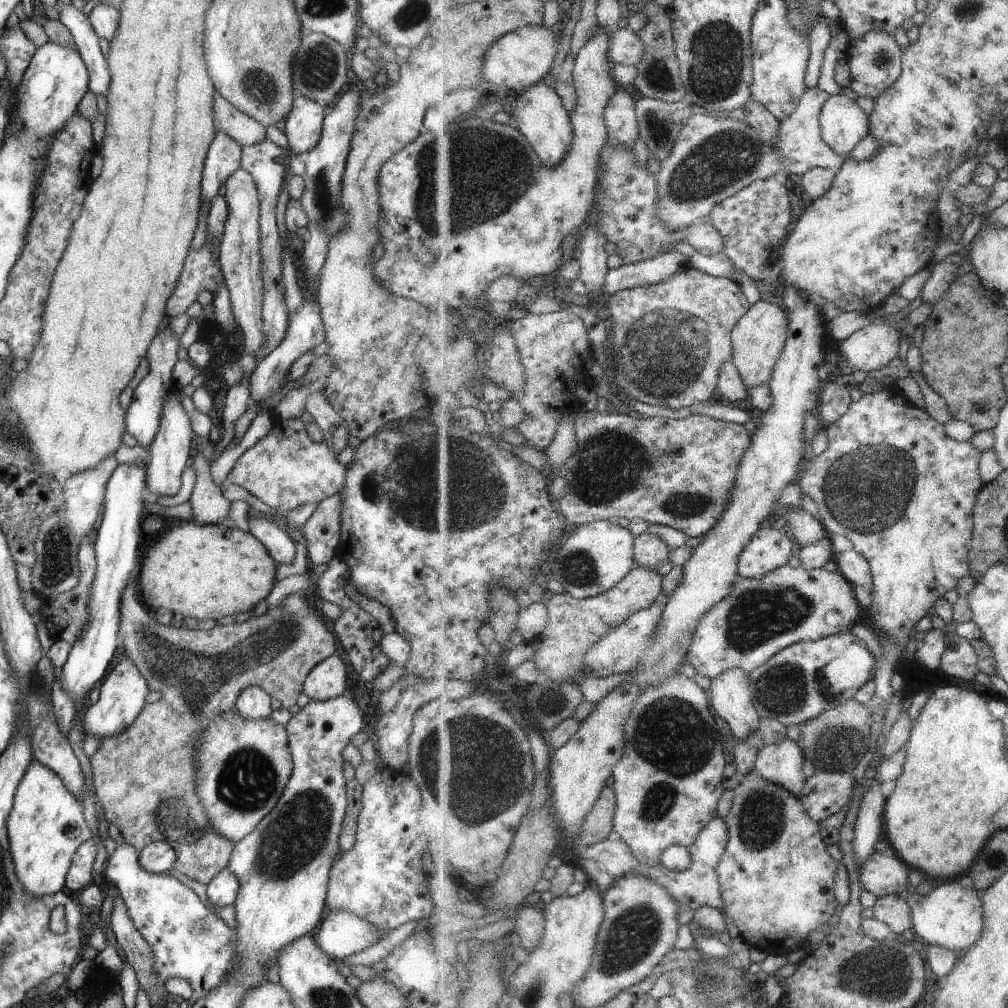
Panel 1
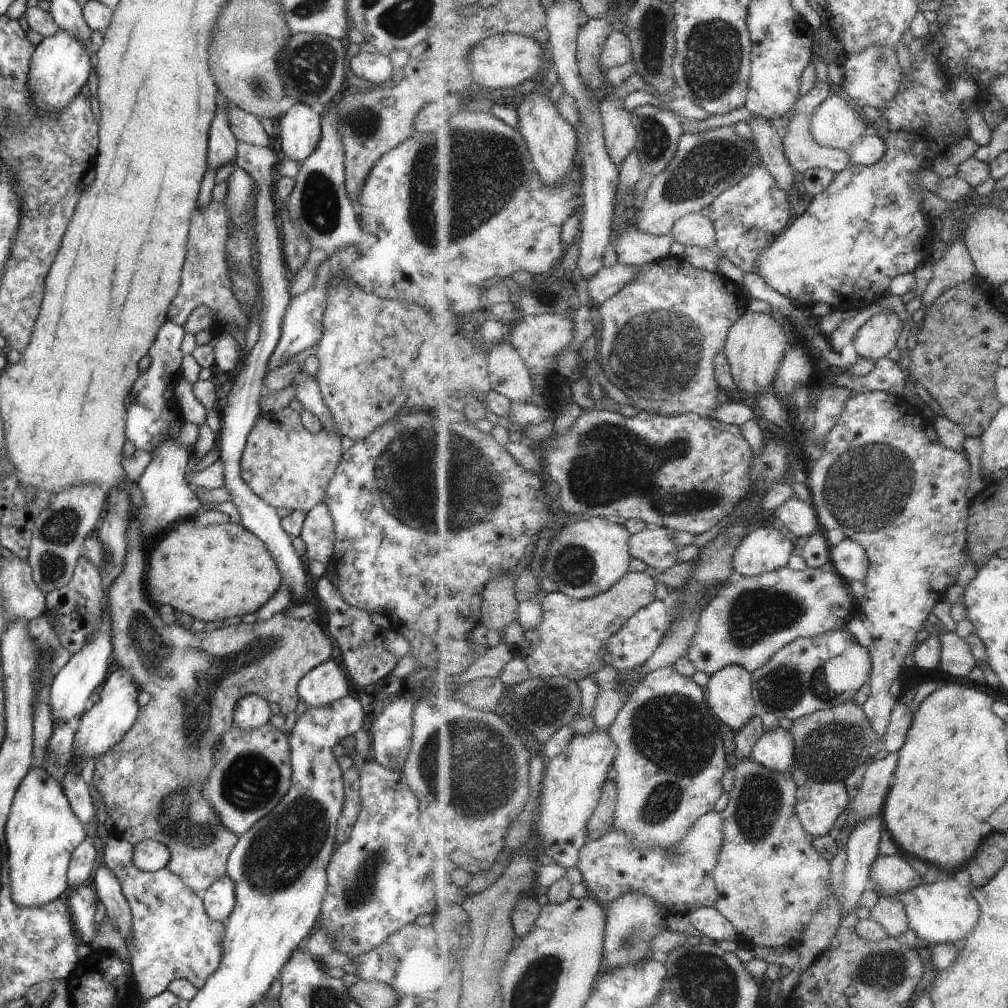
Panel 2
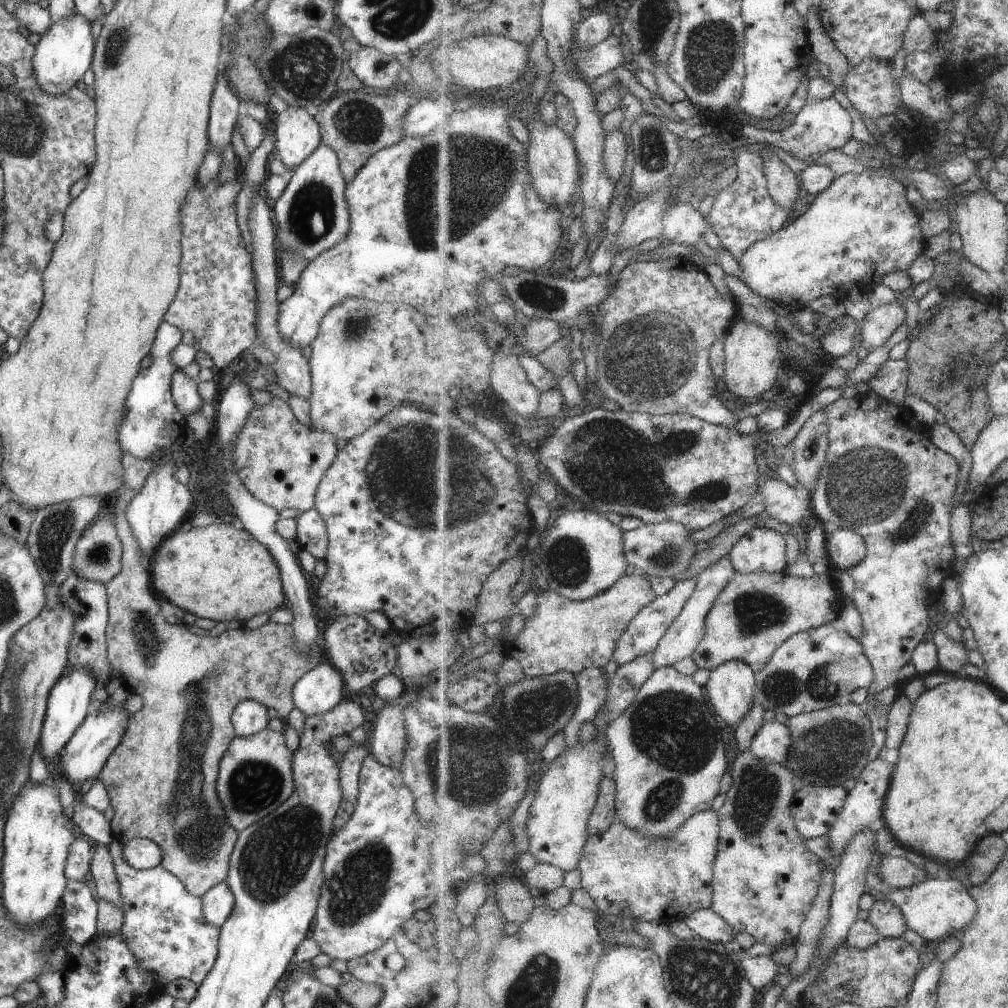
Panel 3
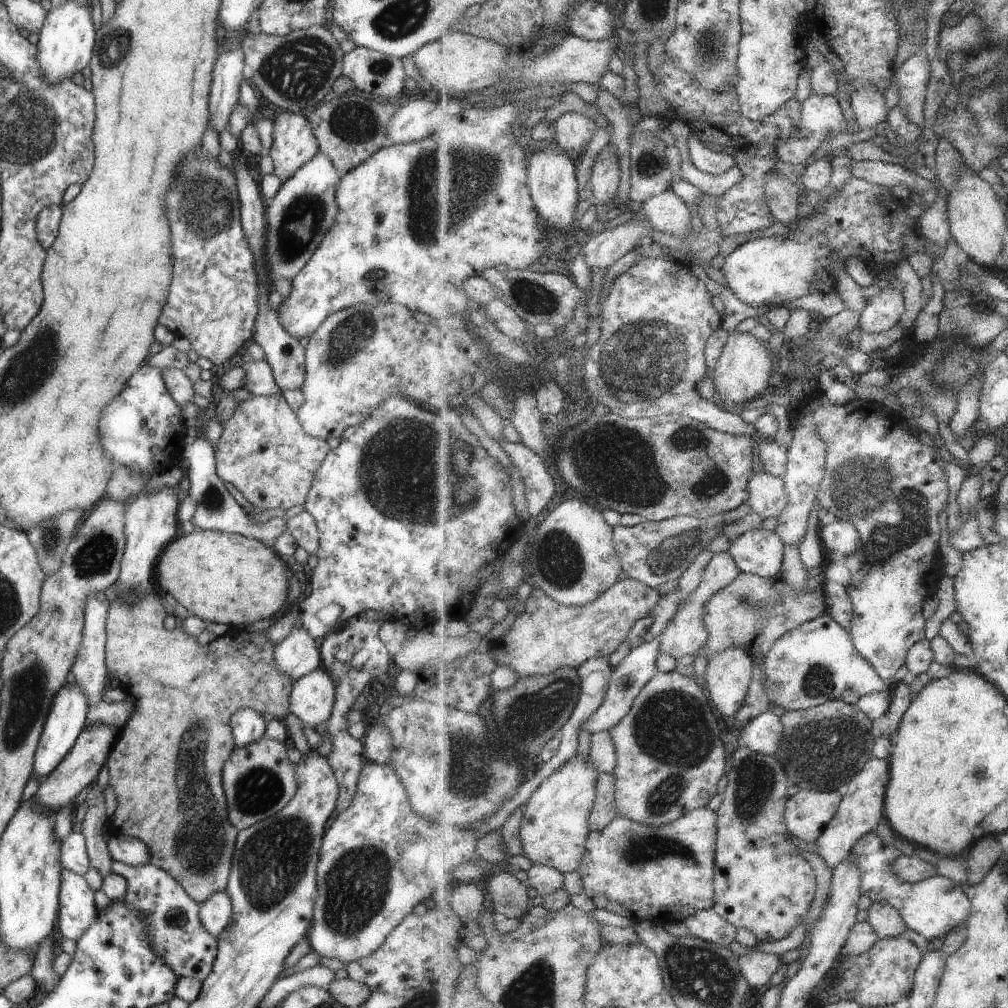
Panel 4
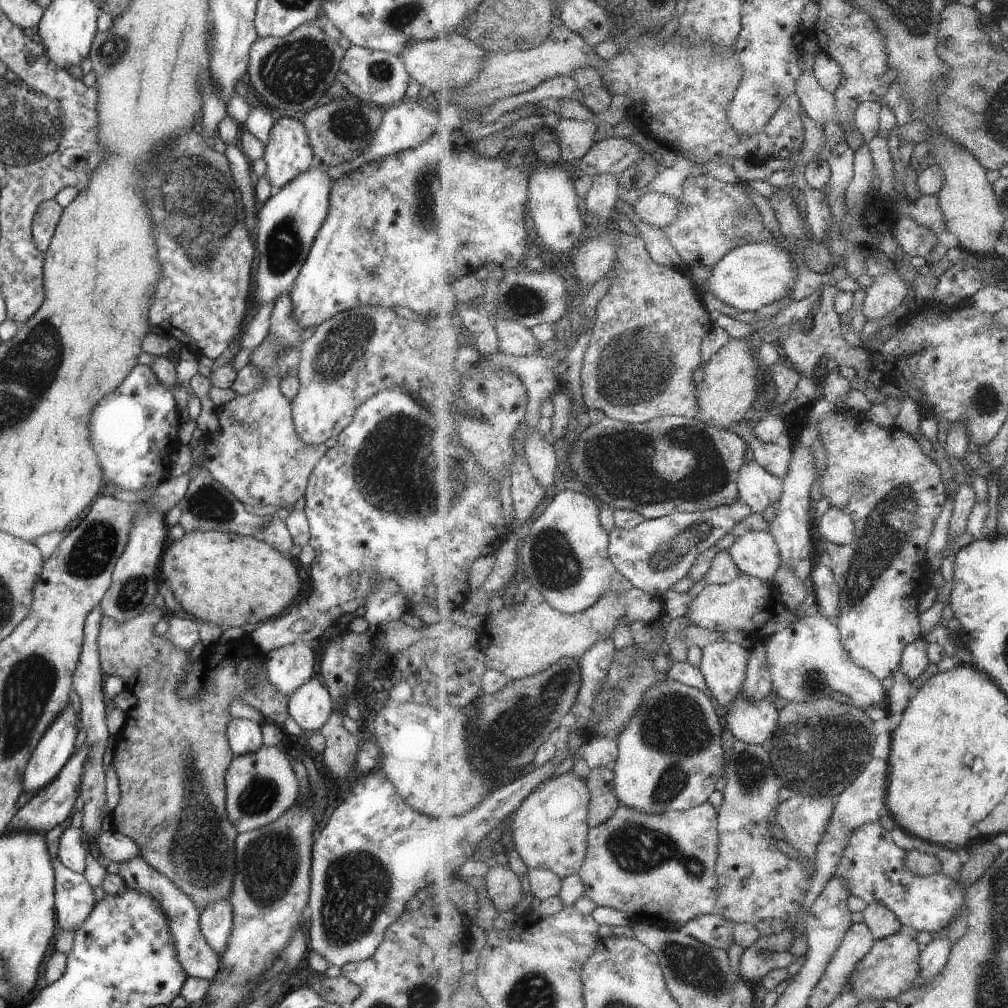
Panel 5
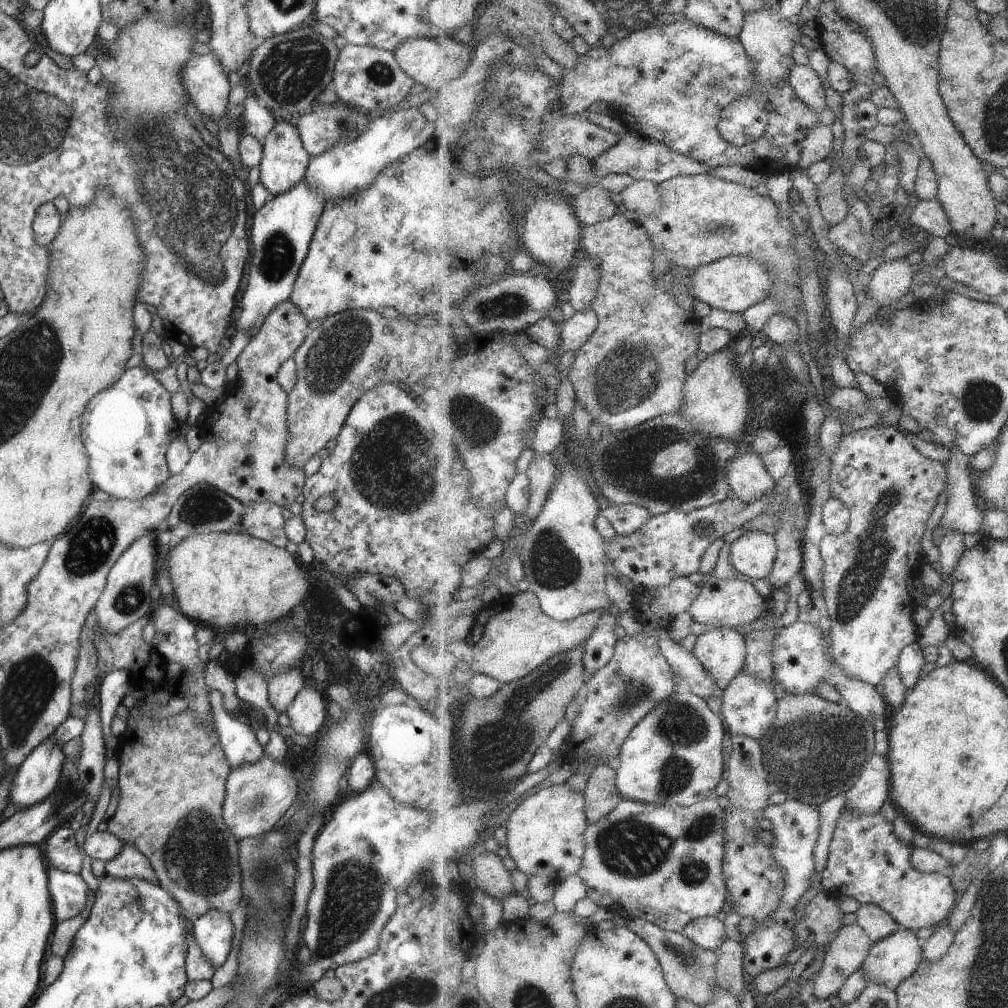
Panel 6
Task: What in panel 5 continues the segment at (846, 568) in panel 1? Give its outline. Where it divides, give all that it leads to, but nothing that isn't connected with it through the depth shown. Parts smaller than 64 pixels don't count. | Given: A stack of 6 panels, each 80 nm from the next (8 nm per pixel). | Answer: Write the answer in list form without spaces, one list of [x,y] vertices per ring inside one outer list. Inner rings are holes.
[[[830,506],[822,518],[816,520],[815,531],[830,543],[851,544],[855,540],[855,524],[841,508]]]

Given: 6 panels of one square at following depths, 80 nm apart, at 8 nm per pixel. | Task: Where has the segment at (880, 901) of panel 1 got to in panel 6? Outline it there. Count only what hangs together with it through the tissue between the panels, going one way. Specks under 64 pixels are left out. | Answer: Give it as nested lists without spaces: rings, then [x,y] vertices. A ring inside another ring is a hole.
[[[876,904],[861,905],[856,912],[856,922],[866,930],[874,944],[903,929],[892,914]]]

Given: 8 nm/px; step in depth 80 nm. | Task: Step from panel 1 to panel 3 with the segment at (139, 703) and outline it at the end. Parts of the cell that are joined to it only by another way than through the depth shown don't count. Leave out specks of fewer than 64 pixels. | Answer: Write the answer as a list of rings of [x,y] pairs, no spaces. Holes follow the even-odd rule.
[[[111,675],[104,689],[109,694],[109,697],[101,703],[97,710],[94,708],[86,713],[81,724],[73,731],[68,742],[60,750],[59,760],[61,760],[63,768],[65,768],[67,780],[73,787],[79,786],[86,778],[95,780],[96,774],[101,770],[105,759],[119,744],[128,724],[129,715],[123,709],[123,702],[129,696],[129,692],[123,680],[116,675],[113,677]]]

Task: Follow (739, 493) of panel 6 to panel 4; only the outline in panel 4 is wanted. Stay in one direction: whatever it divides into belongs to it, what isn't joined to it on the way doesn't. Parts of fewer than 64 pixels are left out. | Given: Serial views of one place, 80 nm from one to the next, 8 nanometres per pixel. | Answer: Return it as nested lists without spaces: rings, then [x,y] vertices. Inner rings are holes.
[[[755,472],[749,482],[749,501],[752,512],[764,518],[778,518],[789,504],[783,478],[764,472]]]

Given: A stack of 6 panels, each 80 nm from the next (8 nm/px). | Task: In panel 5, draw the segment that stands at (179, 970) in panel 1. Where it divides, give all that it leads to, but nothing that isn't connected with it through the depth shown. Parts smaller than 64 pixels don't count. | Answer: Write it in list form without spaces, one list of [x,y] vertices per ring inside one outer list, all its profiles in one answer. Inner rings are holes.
[[[140,856],[131,858],[131,860],[125,860],[125,862],[111,862],[106,867],[106,872],[107,874],[120,876],[125,882],[126,888],[137,890],[137,892],[141,892],[141,894],[145,894],[145,896],[149,896],[149,898],[159,902],[161,912],[167,918],[165,924],[169,926],[169,932],[171,932],[171,938],[173,938],[177,962],[181,964],[181,969],[185,972],[186,977],[207,981],[215,978],[220,963],[218,962],[217,954],[213,954],[213,950],[207,946],[203,936],[201,936],[201,932],[199,932],[198,917],[200,912],[193,906],[193,902],[185,894],[181,894],[181,890],[177,890],[173,886],[173,882],[169,882],[169,878],[159,874],[157,870],[149,866]]]

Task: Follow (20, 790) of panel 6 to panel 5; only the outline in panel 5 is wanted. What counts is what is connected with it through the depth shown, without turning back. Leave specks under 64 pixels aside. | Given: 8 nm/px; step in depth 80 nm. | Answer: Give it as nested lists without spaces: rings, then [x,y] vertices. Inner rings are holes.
[[[71,704],[65,706],[65,710],[61,710],[61,714],[57,714],[57,718],[47,726],[47,730],[43,732],[43,736],[39,738],[37,745],[33,748],[31,756],[23,768],[21,774],[21,793],[35,796],[37,790],[41,790],[45,784],[49,784],[61,768],[65,766],[65,762],[73,752],[73,744],[75,744],[75,735],[78,733],[75,724],[80,722],[79,715],[73,710]]]

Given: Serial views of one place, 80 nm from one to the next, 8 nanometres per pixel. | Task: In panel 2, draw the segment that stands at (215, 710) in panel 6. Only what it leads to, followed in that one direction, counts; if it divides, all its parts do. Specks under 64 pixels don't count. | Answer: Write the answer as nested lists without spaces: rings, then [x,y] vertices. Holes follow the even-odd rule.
[[[246,694],[236,702],[232,722],[238,728],[249,730],[267,723],[270,716],[269,701],[258,694]]]

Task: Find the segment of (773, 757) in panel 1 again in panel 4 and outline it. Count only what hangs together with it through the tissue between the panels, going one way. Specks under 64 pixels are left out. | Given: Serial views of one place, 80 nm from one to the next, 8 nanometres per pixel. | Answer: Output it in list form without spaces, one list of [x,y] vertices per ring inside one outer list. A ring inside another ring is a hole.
[[[772,706],[767,708],[757,718],[749,720],[739,731],[739,741],[751,750],[767,756],[777,756],[783,744],[785,733],[784,723],[772,712]]]

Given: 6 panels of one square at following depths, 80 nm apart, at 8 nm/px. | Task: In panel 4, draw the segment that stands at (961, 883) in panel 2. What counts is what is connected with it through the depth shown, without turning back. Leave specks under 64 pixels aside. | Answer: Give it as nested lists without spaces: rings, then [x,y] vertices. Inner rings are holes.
[[[874,831],[865,834],[851,850],[848,859],[855,860],[861,870],[861,894],[869,898],[873,904],[879,902],[891,904],[901,914],[906,927],[928,941],[943,938],[958,927],[965,926],[973,910],[972,903],[965,895],[961,884],[938,875],[922,882],[905,882],[905,878],[901,878],[893,870],[897,860],[902,857],[901,852],[899,850],[893,852],[893,848],[895,848],[893,844],[883,844],[883,840]]]

